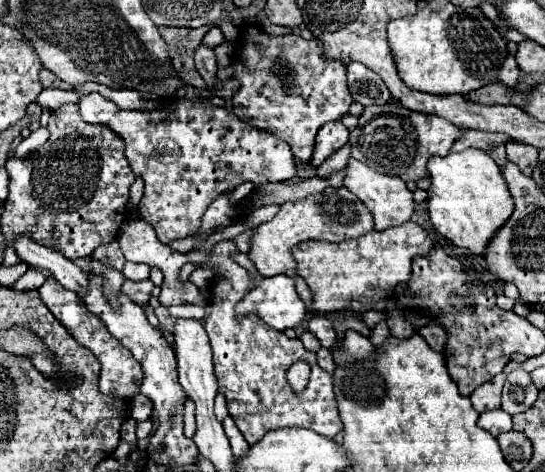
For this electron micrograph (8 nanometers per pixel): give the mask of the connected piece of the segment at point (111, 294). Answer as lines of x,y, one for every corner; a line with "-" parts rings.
91,261
89,263
89,271
93,275
101,275
103,279
103,293
105,293
105,299
107,303
111,303
111,307
119,307
119,293
121,293
121,287
123,287
123,273
109,267
109,265
103,265
99,261

